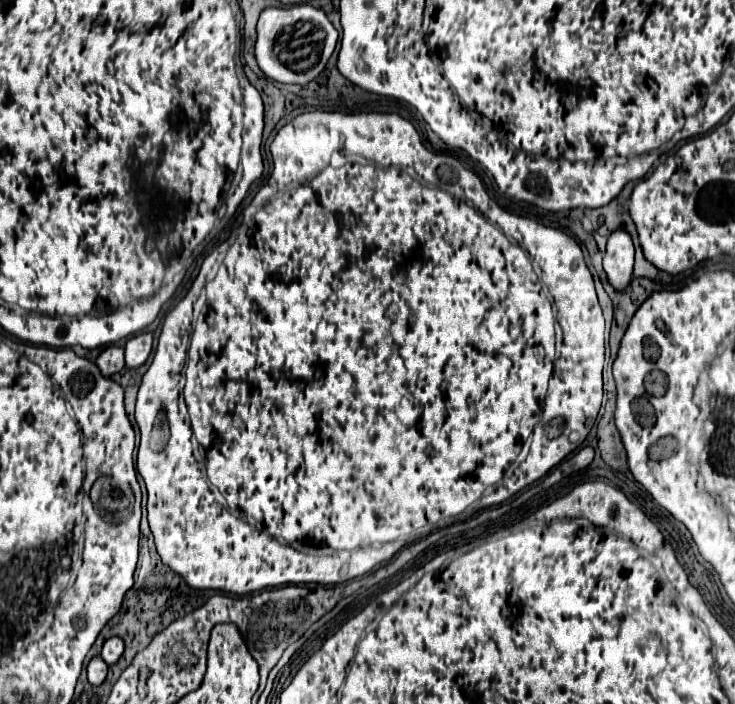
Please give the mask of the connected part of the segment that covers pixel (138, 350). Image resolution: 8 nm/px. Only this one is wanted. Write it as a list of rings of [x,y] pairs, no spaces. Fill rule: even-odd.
[[[138,333],[126,341],[126,367],[136,369],[146,363],[152,351],[152,333]]]

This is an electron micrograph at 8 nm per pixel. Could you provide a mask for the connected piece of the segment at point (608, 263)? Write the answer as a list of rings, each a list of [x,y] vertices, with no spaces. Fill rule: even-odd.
[[[614,231],[608,237],[606,253],[604,253],[604,271],[610,285],[616,291],[624,291],[632,281],[634,267],[634,245],[626,231]]]

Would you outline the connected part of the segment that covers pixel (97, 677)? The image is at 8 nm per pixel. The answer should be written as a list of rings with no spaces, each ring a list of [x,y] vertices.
[[[100,655],[88,663],[88,681],[92,685],[100,685],[106,679],[106,673],[108,673],[108,665],[104,663],[104,659],[100,659]]]

